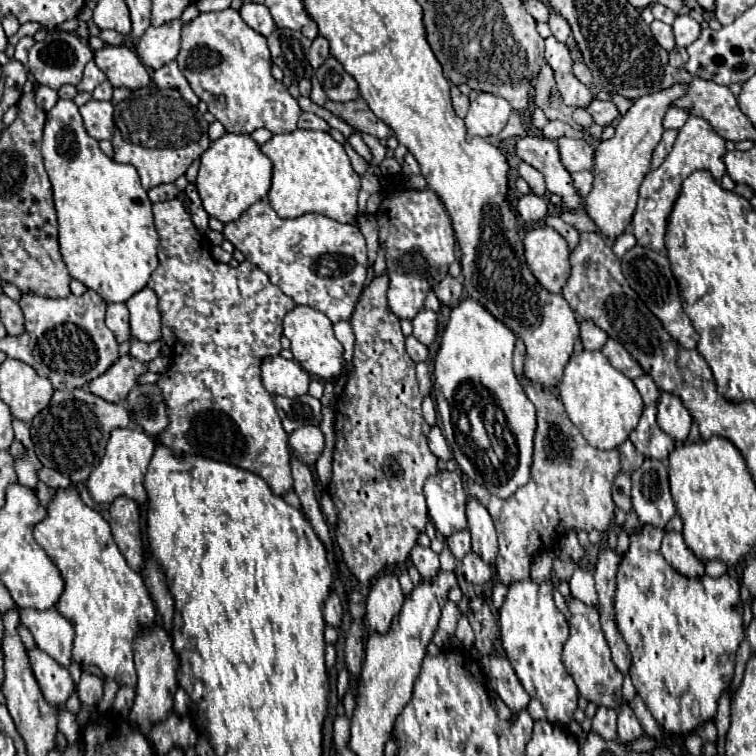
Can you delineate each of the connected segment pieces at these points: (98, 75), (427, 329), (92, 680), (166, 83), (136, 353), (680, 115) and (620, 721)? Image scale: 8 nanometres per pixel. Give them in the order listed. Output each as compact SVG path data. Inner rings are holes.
M91 59L87 65L85 65L85 73L83 73L83 79L75 85L77 87L77 91L93 91L99 83L103 83L107 77L105 77L105 73L95 65L95 61Z
M419 311L413 319L413 337L423 345L431 345L437 337L437 315L433 311Z
M83 671L81 681L77 685L77 695L79 695L81 703L95 707L103 697L103 681L99 677L91 675L89 671Z
M171 61L171 63L167 63L165 67L161 67L161 69L159 69L159 75L153 75L153 81L155 81L157 87L161 87L161 89L177 89L177 91L183 95L183 99L187 99L187 101L193 103L193 105L199 103L199 97L191 91L185 75L179 71L177 61Z
M137 339L131 341L131 357L137 359L137 361L143 361L143 363L149 363L151 359L155 359L161 351L161 341L159 343L139 343Z
M671 107L663 117L663 127L665 129L681 129L683 123L687 121L687 117L689 117L687 111L679 111L677 107Z
M623 703L619 707L619 715L617 715L617 735L619 735L619 741L621 743L631 743L639 737L643 737L643 727L641 723L637 721L635 713L631 711L631 707L627 703Z

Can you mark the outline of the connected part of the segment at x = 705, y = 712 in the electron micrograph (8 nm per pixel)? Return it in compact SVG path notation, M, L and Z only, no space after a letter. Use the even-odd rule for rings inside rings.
M645 525L639 533L633 533L631 535L631 545L629 545L629 551L623 555L621 559L621 565L619 565L619 571L617 571L617 595L615 595L615 615L617 615L617 627L619 631L623 633L627 645L629 645L629 651L633 655L633 663L631 663L631 679L633 679L633 685L635 685L635 691L641 695L641 699L645 701L647 709L651 711L651 715L655 717L655 721L663 727L665 733L669 735L689 735L693 733L697 727L701 727L703 723L707 721L713 721L715 715L717 715L717 703L719 703L719 697L721 693L727 689L727 683L731 681L731 675L733 675L733 667L735 667L735 651L739 649L739 643L741 639L745 637L745 627L743 627L743 601L739 597L739 581L731 579L729 575L721 575L717 579L713 577L699 577L699 579L687 579L683 575L679 575L661 555L661 539L663 539L665 531L659 529L659 527L651 527L651 525ZM721 655L729 655L729 659L725 663L719 663L719 657Z

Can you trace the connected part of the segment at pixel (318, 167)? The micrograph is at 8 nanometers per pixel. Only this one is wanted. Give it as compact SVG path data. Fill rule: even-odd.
M295 129L291 133L273 135L259 149L273 161L269 203L279 217L293 219L305 213L321 213L339 223L353 223L361 177L353 171L343 145L339 145L329 133Z

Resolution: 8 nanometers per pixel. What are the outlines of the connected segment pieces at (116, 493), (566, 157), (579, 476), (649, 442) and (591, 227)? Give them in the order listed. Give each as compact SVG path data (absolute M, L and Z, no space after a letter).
M131 427L115 429L111 433L109 443L107 443L105 457L101 459L99 467L91 473L89 481L85 483L89 495L101 505L111 505L121 495L127 495L129 499L137 501L139 505L145 505L147 503L147 491L145 491L143 481L145 481L145 473L147 473L149 461L153 457L155 445L157 443L139 427L135 427L135 429L131 429Z
M559 137L557 139L561 163L569 173L575 171L591 171L593 167L593 147L585 139L571 139L571 137Z
M523 379L521 385L537 407L535 453L529 483L519 487L509 499L499 499L475 483L469 485L469 495L487 507L495 523L499 535L499 555L495 569L497 579L503 583L529 577L534 555L543 549L551 549L555 543L553 537L559 537L565 531L597 529L599 533L605 533L615 517L611 487L617 473L621 471L617 449L599 451L585 443L583 435L569 421L557 387L543 387L529 379Z
M655 405L645 407L637 429L631 433L631 441L637 447L637 451L643 453L645 457L665 461L669 453L675 449L675 443L667 433L659 429L655 417L657 417L657 407Z
M563 213L561 217L567 223L571 223L577 231L595 231L595 223L591 223L591 219L587 219L585 213Z

